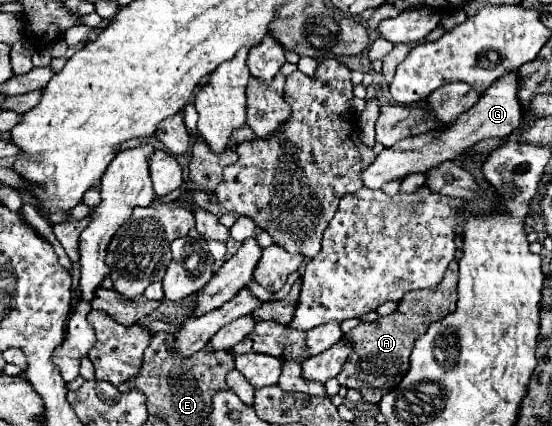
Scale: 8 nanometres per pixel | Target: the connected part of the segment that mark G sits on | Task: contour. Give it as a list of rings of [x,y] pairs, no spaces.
[[[508,73],[508,77],[504,77],[502,81],[496,81],[496,85],[486,89],[482,93],[480,101],[472,109],[468,109],[468,113],[462,113],[462,117],[456,121],[456,125],[450,125],[448,129],[436,133],[436,137],[434,137],[434,133],[426,133],[426,135],[418,135],[418,137],[400,141],[398,149],[394,149],[394,147],[384,149],[380,155],[376,155],[374,163],[364,171],[364,175],[362,175],[364,185],[368,189],[380,189],[386,181],[402,179],[410,173],[424,173],[424,171],[440,165],[442,161],[456,159],[484,139],[510,135],[512,131],[516,131],[520,127],[520,121],[522,121],[520,101],[516,101],[516,89],[518,89],[516,73]]]

